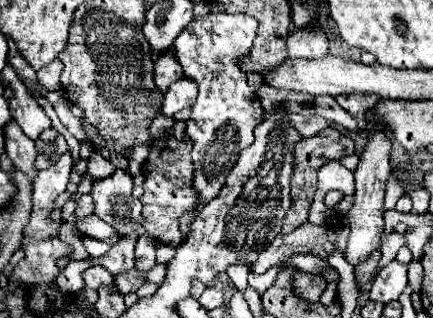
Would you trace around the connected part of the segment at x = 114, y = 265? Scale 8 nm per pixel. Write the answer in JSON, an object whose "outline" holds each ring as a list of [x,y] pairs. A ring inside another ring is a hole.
{"outline":[[[137,233],[121,237],[121,241],[115,247],[111,247],[107,255],[103,255],[101,259],[93,259],[93,261],[97,265],[103,265],[111,275],[131,271],[135,265],[135,243],[127,243],[127,239],[137,239]]]}

